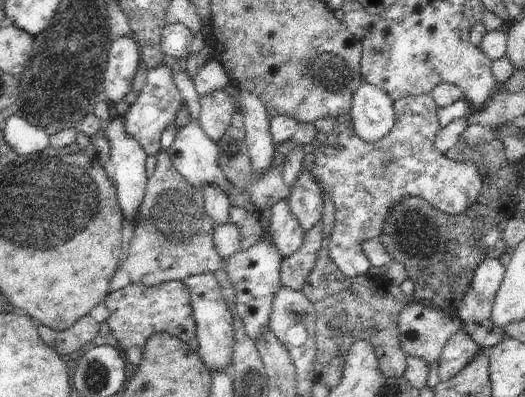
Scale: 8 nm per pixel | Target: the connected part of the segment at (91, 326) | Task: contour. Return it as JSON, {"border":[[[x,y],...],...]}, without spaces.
{"border":[[[86,315],[74,326],[60,332],[42,324],[37,326],[37,331],[50,348],[53,348],[61,358],[67,359],[78,355],[80,348],[94,340],[102,328],[103,326],[91,315]]]}

